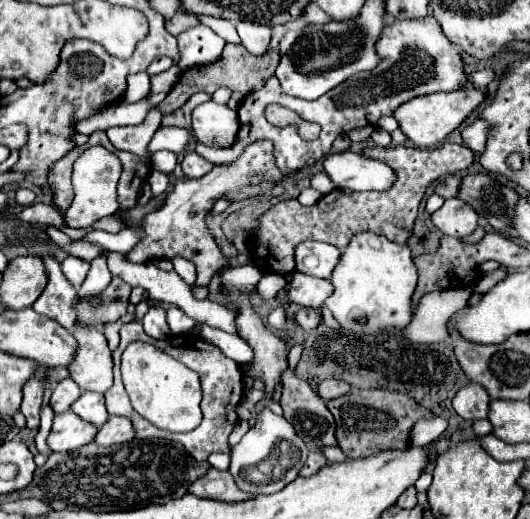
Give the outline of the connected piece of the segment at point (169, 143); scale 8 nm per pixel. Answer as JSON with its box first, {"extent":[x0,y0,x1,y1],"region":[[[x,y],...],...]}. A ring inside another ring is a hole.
{"extent":[148,128,194,156],"region":[[[158,128],[158,132],[152,136],[148,150],[150,150],[150,156],[164,148],[178,154],[186,148],[188,140],[194,140],[194,134],[186,128]]]}

